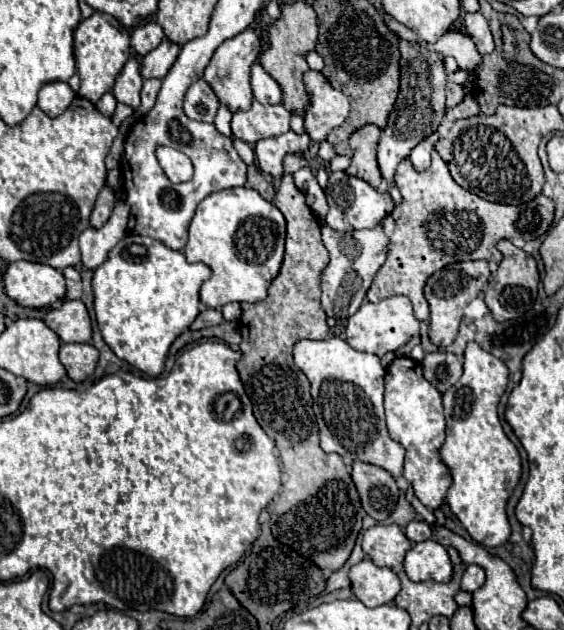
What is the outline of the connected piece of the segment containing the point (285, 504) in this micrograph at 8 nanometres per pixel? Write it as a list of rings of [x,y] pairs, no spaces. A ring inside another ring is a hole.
[[[290,174],[282,176],[274,204],[288,224],[286,254],[268,298],[258,304],[242,304],[242,316],[238,320],[242,358],[236,370],[254,406],[254,416],[264,432],[276,440],[284,472],[288,474],[282,492],[268,506],[272,534],[278,542],[314,560],[322,570],[334,572],[344,566],[354,548],[364,510],[342,458],[338,454],[326,454],[318,444],[310,382],[292,360],[292,348],[298,340],[324,340],[328,334],[326,314],[320,308],[320,272],[328,264],[328,250],[320,238],[320,222]]]

